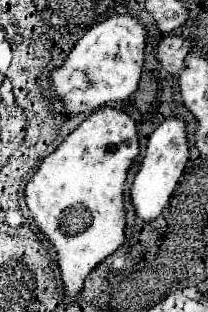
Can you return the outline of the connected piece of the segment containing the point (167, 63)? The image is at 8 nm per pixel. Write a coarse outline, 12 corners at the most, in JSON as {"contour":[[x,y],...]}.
{"contour":[[168,34],[156,60],[168,74],[180,74],[190,52],[186,38]]}

